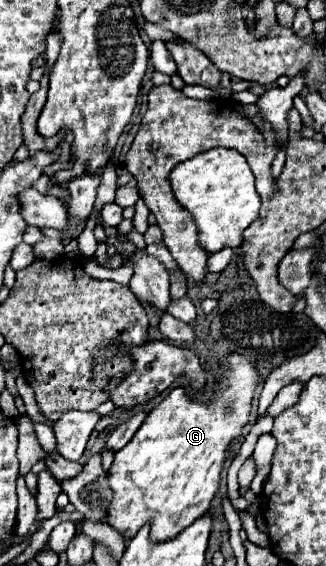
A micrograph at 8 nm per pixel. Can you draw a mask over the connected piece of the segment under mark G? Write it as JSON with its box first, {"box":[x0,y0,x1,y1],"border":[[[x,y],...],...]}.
{"box":[106,354,260,542],"border":[[[232,354],[232,356],[228,356],[226,364],[222,366],[222,378],[220,378],[218,384],[216,384],[216,394],[214,394],[212,402],[202,404],[202,402],[190,400],[190,398],[186,396],[184,388],[174,388],[174,390],[146,416],[144,424],[142,424],[140,430],[134,434],[134,438],[132,438],[122,450],[118,450],[118,452],[114,454],[114,462],[112,462],[110,476],[108,476],[108,482],[110,482],[110,488],[112,488],[114,496],[112,496],[112,502],[110,502],[110,506],[108,506],[106,522],[108,522],[114,530],[118,530],[122,536],[126,536],[126,538],[134,538],[136,532],[138,532],[144,524],[150,524],[150,526],[154,526],[154,536],[150,536],[152,542],[166,542],[166,540],[176,538],[176,536],[178,536],[184,528],[188,528],[194,520],[198,520],[200,516],[204,516],[204,514],[208,512],[208,508],[210,508],[210,500],[214,498],[214,494],[216,494],[216,490],[218,490],[218,486],[220,486],[220,472],[222,472],[222,466],[224,466],[224,460],[226,460],[226,450],[228,450],[230,442],[232,442],[236,436],[240,436],[244,424],[248,422],[248,416],[250,416],[250,402],[252,402],[252,396],[254,396],[254,390],[256,390],[258,380],[260,380],[260,374],[258,374],[258,370],[248,362],[248,358]]]}

